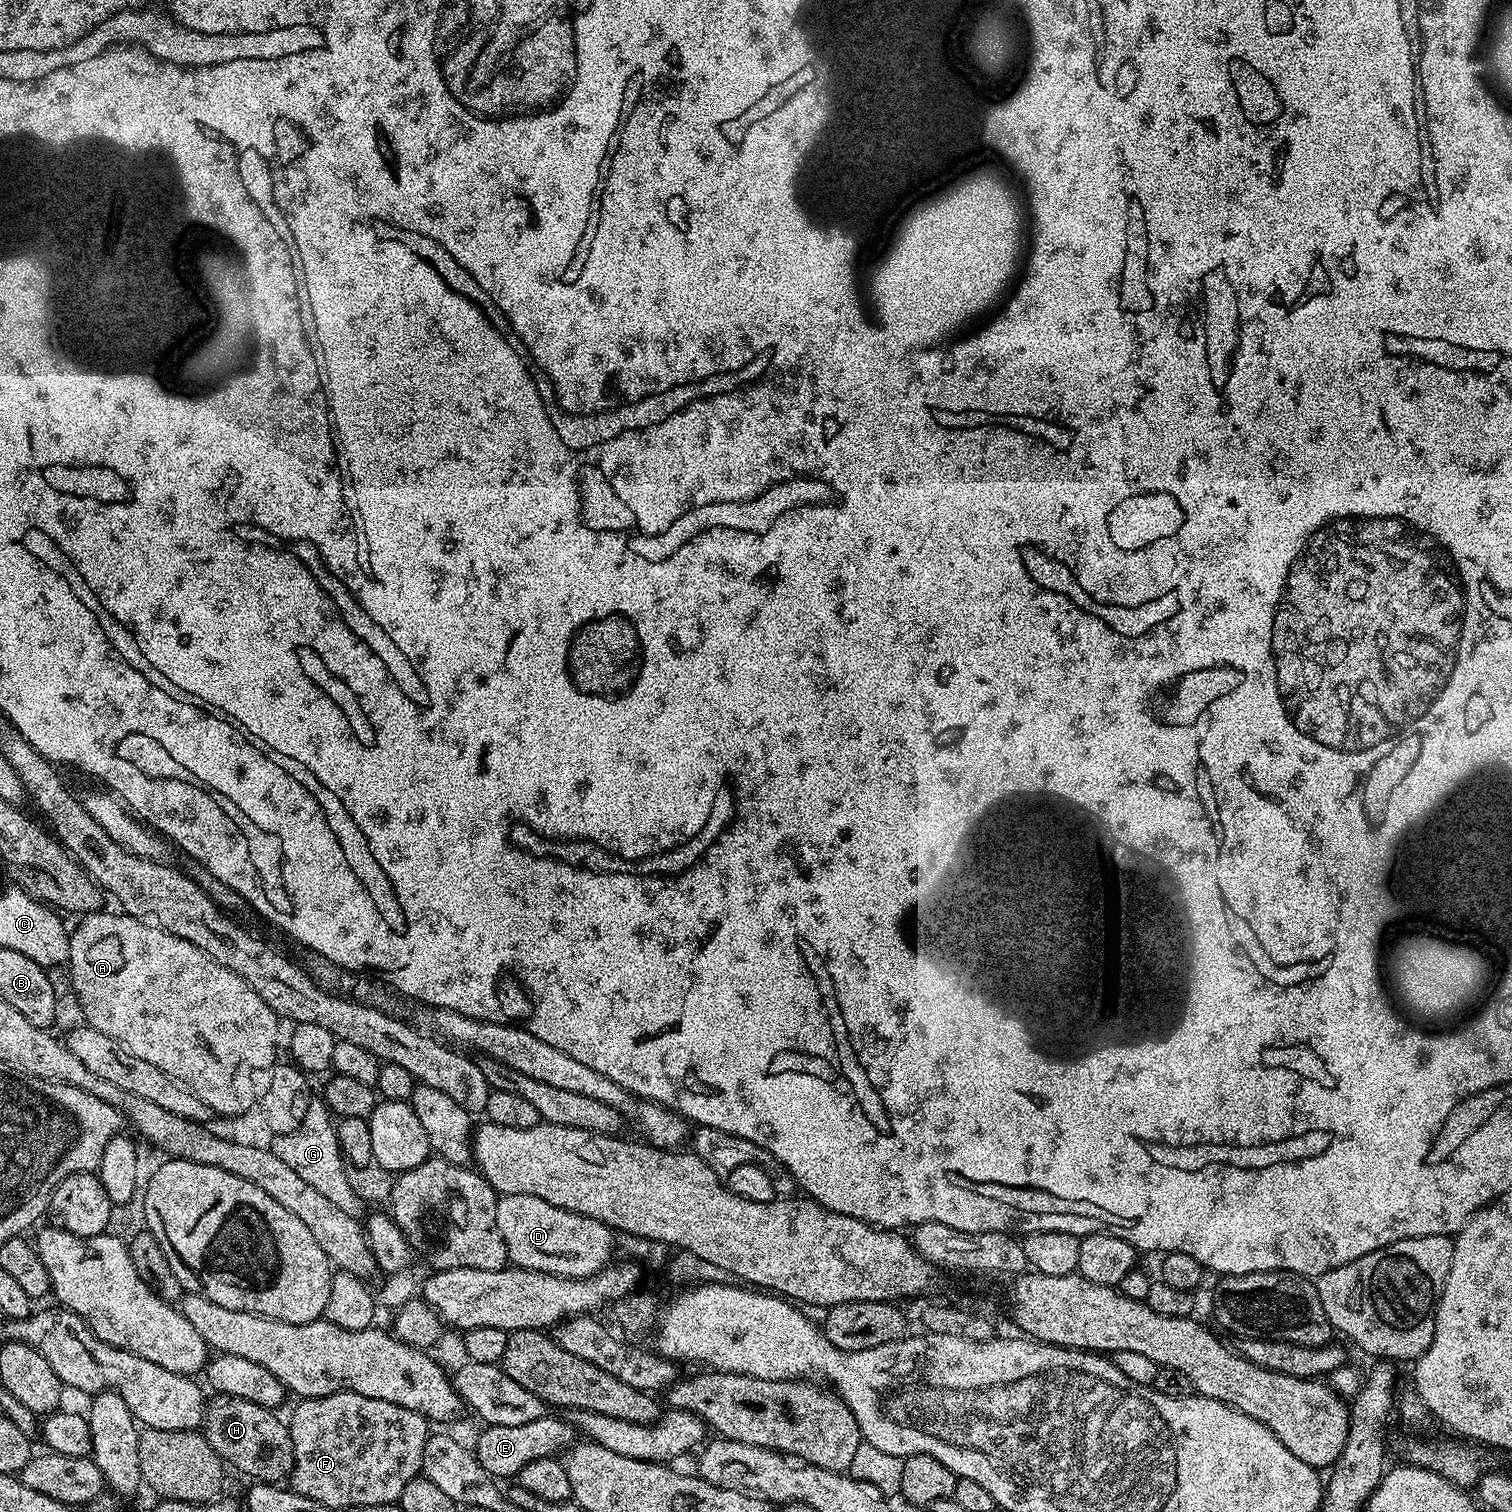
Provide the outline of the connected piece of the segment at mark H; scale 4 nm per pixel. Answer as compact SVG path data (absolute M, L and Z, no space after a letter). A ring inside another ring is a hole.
M217 1395L212 1399L206 1404L202 1435L210 1442L210 1446L221 1461L229 1469L237 1468L242 1475L253 1476L251 1479L261 1484L280 1484L287 1481L292 1475L292 1466L296 1462L287 1423L283 1419L280 1421L273 1409L263 1408L254 1402L246 1402L237 1396Z

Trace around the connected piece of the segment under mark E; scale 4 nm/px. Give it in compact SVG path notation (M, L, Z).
M546 1414L534 1422L526 1422L523 1426L487 1425L484 1433L474 1443L476 1459L479 1460L482 1470L486 1470L494 1478L500 1476L519 1477L522 1466L526 1462L534 1462L538 1458L556 1456L572 1447L577 1439L577 1429L568 1423L567 1419L560 1420L556 1414Z

